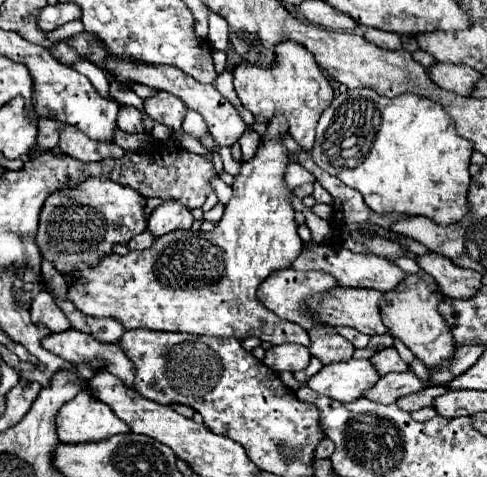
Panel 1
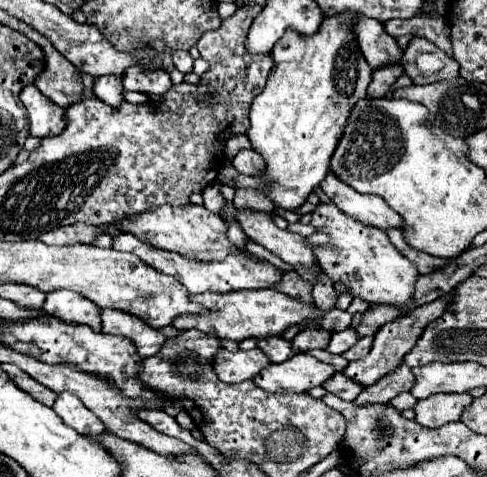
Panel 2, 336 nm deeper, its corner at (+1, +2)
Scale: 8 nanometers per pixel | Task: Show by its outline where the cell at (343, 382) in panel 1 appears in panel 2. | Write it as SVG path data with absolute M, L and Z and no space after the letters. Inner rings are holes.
M296 354L282 364L270 364L254 382L266 392L310 392L336 374L332 364L324 364L308 354Z

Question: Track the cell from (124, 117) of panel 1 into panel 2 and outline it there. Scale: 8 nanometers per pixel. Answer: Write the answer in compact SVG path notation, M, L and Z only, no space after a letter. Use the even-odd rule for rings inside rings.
M96 78L94 94L102 102L118 108L124 102L124 94L122 92L124 92L124 86L122 86L120 78Z

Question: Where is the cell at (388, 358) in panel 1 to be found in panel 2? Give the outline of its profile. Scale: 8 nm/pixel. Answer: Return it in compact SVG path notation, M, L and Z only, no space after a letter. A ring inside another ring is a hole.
M446 298L442 300L434 300L432 304L422 304L418 306L418 310L414 310L410 316L404 316L404 318L398 318L394 322L388 322L384 324L376 336L374 336L374 346L370 350L370 354L362 360L356 360L356 362L350 362L346 368L344 368L344 374L348 378L354 378L356 382L364 382L364 386L372 386L378 378L382 378L382 374L388 374L390 370L394 370L394 366L400 366L402 364L402 358L406 352L410 352L410 348L416 344L416 340L420 338L420 334L424 332L424 328L436 320L438 316L442 316L446 308Z

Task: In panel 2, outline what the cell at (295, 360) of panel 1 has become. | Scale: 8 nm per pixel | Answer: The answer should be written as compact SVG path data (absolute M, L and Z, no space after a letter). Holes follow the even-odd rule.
M258 348L248 350L248 352L220 350L214 358L214 370L216 370L218 378L222 382L230 382L230 384L252 380L266 366L270 366L270 358Z

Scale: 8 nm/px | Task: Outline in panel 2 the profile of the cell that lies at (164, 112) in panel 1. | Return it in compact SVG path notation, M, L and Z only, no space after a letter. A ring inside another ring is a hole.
M130 70L126 78L122 78L126 90L142 92L142 94L166 94L172 88L172 80L166 72L162 74L138 74L138 70Z

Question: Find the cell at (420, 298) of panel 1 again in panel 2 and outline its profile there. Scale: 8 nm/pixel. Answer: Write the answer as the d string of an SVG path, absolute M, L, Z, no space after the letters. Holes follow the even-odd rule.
M320 204L312 212L310 224L330 236L330 242L326 246L318 246L314 254L334 284L344 284L354 298L362 298L368 304L394 306L400 316L412 314L416 308L416 280L420 274L416 266L392 246L386 232L372 226L362 226L362 222L342 214L334 204Z

